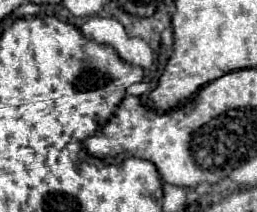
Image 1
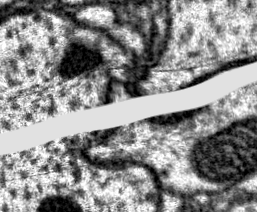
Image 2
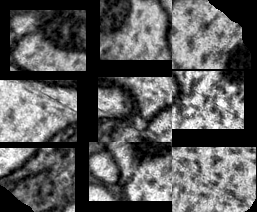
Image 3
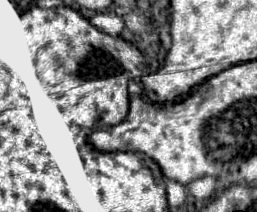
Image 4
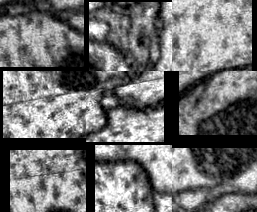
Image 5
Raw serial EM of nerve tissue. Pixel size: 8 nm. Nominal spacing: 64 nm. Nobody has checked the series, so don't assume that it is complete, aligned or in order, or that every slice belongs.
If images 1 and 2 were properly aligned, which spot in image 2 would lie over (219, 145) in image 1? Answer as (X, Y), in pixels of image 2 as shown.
(225, 158)

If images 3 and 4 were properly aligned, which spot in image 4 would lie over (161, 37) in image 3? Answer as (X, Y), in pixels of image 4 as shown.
(162, 157)

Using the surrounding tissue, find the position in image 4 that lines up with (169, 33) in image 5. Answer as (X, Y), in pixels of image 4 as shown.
(176, 26)

